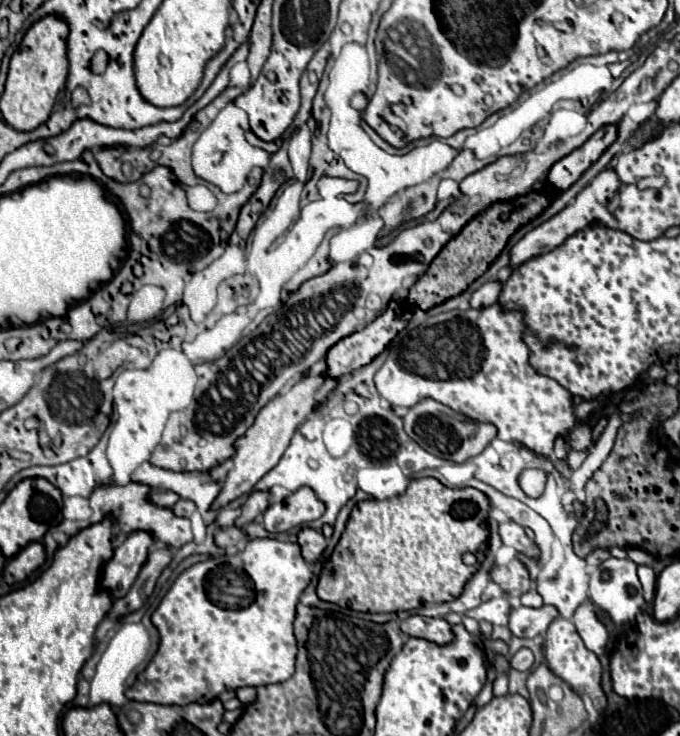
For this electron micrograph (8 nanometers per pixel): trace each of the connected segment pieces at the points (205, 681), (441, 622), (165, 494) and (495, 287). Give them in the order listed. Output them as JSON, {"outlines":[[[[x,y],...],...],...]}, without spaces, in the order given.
{"outlines":[[[[251,539],[235,557],[211,557],[189,567],[175,579],[151,617],[159,629],[159,649],[147,669],[137,675],[127,697],[159,705],[205,705],[223,691],[287,681],[295,671],[297,655],[297,641],[293,635],[295,607],[311,577],[311,567],[301,557],[299,545],[277,539]]],[[[411,615],[405,621],[401,621],[401,631],[411,637],[423,637],[427,641],[433,641],[437,645],[445,645],[453,639],[451,625],[445,619],[433,619],[433,617],[421,617]]],[[[159,491],[159,493],[149,493],[147,495],[147,501],[153,503],[153,505],[159,505],[159,507],[173,507],[177,503],[177,495],[171,493],[171,491]]],[[[491,281],[491,283],[481,285],[481,287],[473,293],[473,297],[471,297],[469,305],[471,305],[471,307],[475,307],[475,309],[495,305],[495,303],[497,303],[497,297],[499,297],[499,293],[501,293],[501,287],[503,287],[503,285],[501,285],[501,283],[497,283],[497,281]]]]}

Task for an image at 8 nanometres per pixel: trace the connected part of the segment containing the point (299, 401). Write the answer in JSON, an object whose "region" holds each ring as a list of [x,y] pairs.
{"region":[[[315,375],[315,377],[303,377],[299,383],[295,383],[285,395],[279,395],[275,399],[271,399],[257,415],[255,423],[245,431],[245,437],[237,439],[235,453],[233,453],[233,469],[225,475],[223,483],[221,483],[221,491],[217,495],[217,499],[211,503],[211,509],[221,509],[225,505],[229,505],[231,501],[235,501],[237,497],[253,491],[255,483],[277,465],[277,461],[281,459],[283,451],[287,449],[295,429],[307,419],[307,415],[313,411],[315,407],[315,399],[313,395],[317,393],[317,389],[325,383],[325,375]]]}

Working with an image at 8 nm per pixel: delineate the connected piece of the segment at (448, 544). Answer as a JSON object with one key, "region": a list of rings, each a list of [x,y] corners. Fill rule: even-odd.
{"region":[[[433,477],[411,479],[407,491],[393,499],[359,501],[351,509],[347,527],[319,579],[317,595],[323,601],[331,601],[341,607],[349,605],[355,611],[369,613],[409,611],[421,607],[423,603],[453,601],[463,593],[463,585],[475,575],[489,549],[487,515],[489,499],[481,491],[473,487],[449,489]],[[465,553],[473,553],[477,563],[465,565],[461,559]]]}

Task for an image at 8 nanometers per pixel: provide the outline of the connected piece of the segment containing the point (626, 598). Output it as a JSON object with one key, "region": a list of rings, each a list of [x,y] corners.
{"region":[[[609,557],[607,561],[603,561],[591,575],[591,583],[589,583],[589,595],[593,599],[593,603],[609,615],[611,623],[615,627],[627,625],[635,619],[635,615],[641,611],[645,599],[643,599],[643,589],[637,577],[637,565],[631,559],[615,559]]]}

